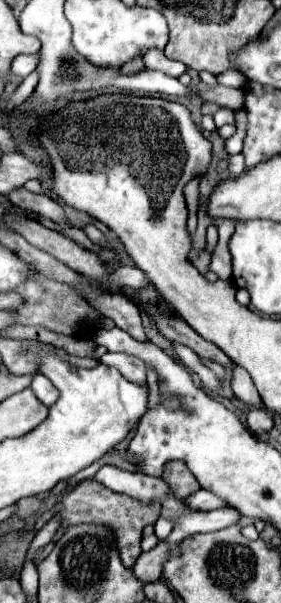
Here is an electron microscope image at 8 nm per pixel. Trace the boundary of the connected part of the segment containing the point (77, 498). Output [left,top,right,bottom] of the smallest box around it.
[58,478,160,568]

